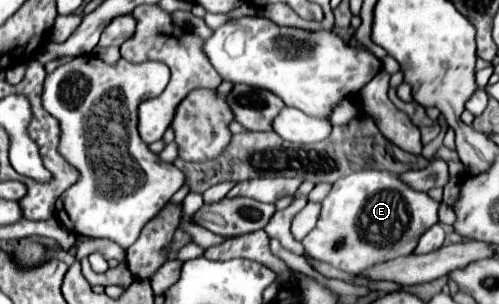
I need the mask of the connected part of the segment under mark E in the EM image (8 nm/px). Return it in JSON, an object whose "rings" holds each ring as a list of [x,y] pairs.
{"rings":[[[362,171],[334,183],[330,195],[322,201],[316,227],[302,239],[302,245],[314,259],[348,273],[360,273],[370,265],[410,255],[420,235],[434,223],[438,223],[438,203],[426,193],[410,189],[394,173]]]}

